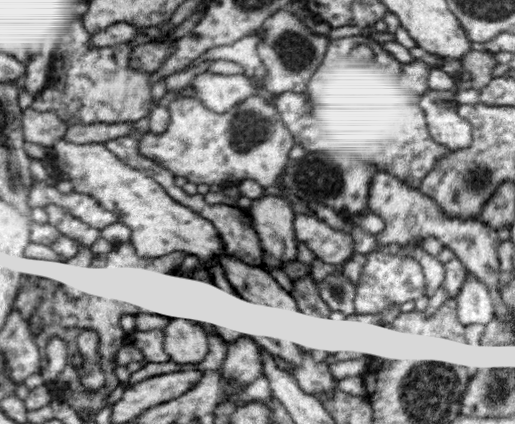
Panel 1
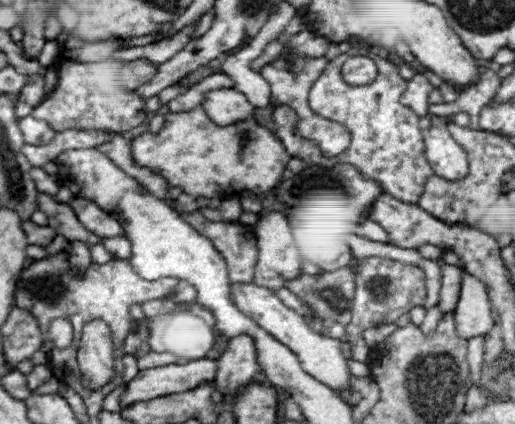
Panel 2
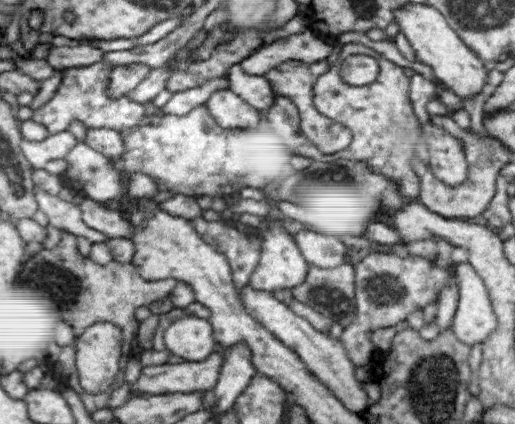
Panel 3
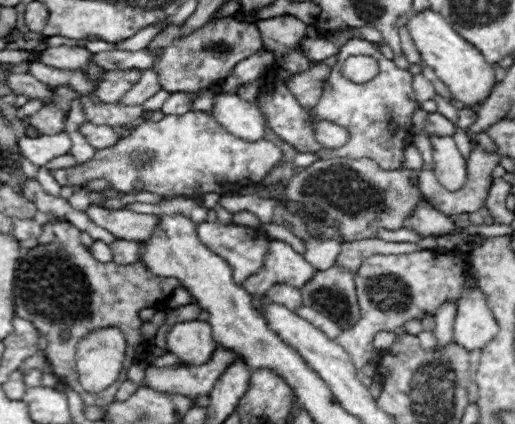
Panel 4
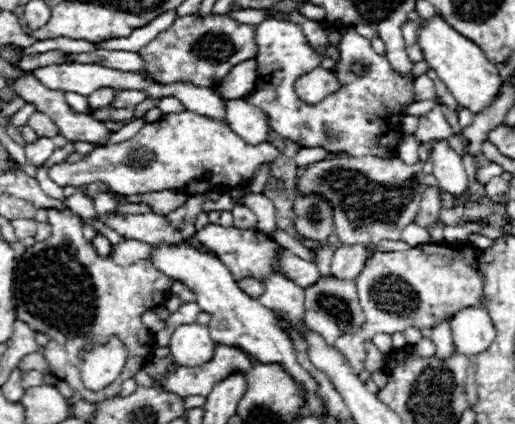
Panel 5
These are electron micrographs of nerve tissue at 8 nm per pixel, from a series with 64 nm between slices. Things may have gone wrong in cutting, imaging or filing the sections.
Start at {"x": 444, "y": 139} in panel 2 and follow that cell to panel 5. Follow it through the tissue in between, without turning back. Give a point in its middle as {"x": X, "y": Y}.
{"x": 449, "y": 169}

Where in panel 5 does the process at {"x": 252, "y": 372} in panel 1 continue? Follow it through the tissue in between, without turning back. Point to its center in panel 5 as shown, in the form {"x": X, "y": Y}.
{"x": 222, "y": 403}

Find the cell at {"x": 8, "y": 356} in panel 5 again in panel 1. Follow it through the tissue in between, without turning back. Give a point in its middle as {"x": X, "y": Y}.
{"x": 19, "y": 349}

